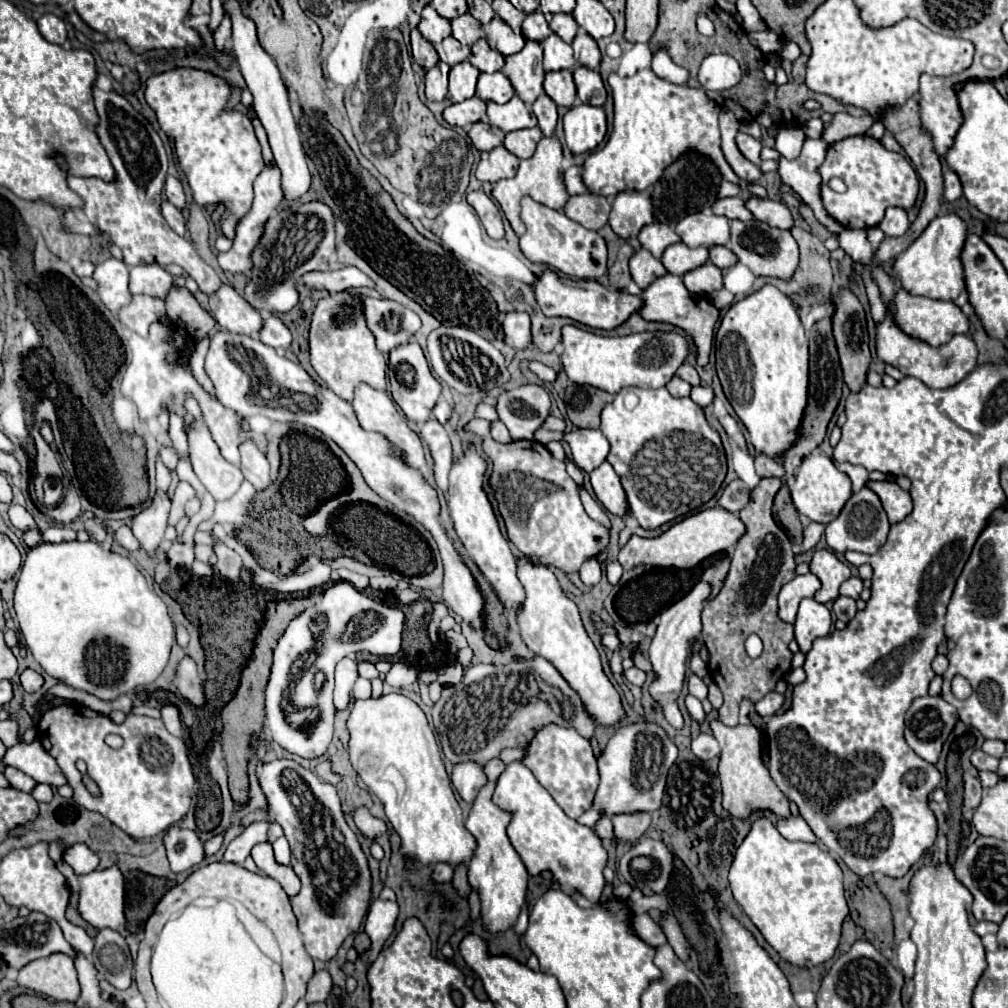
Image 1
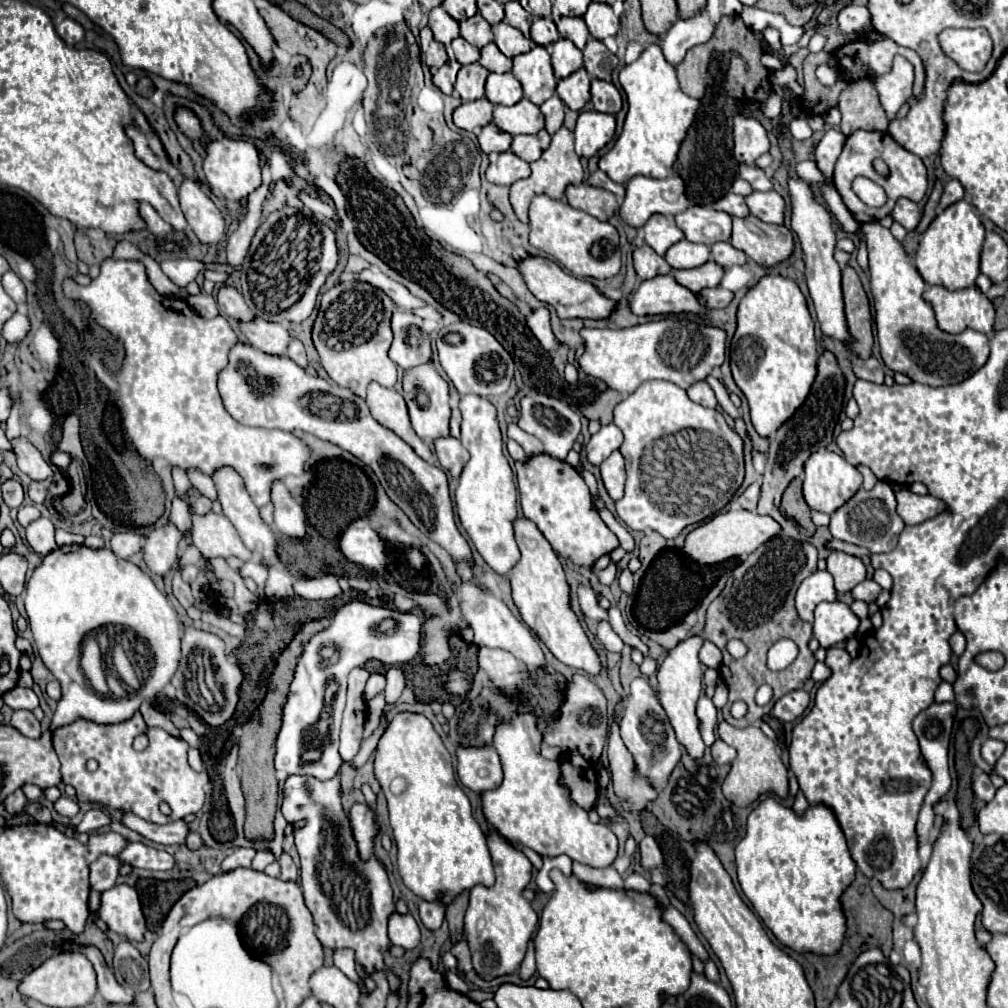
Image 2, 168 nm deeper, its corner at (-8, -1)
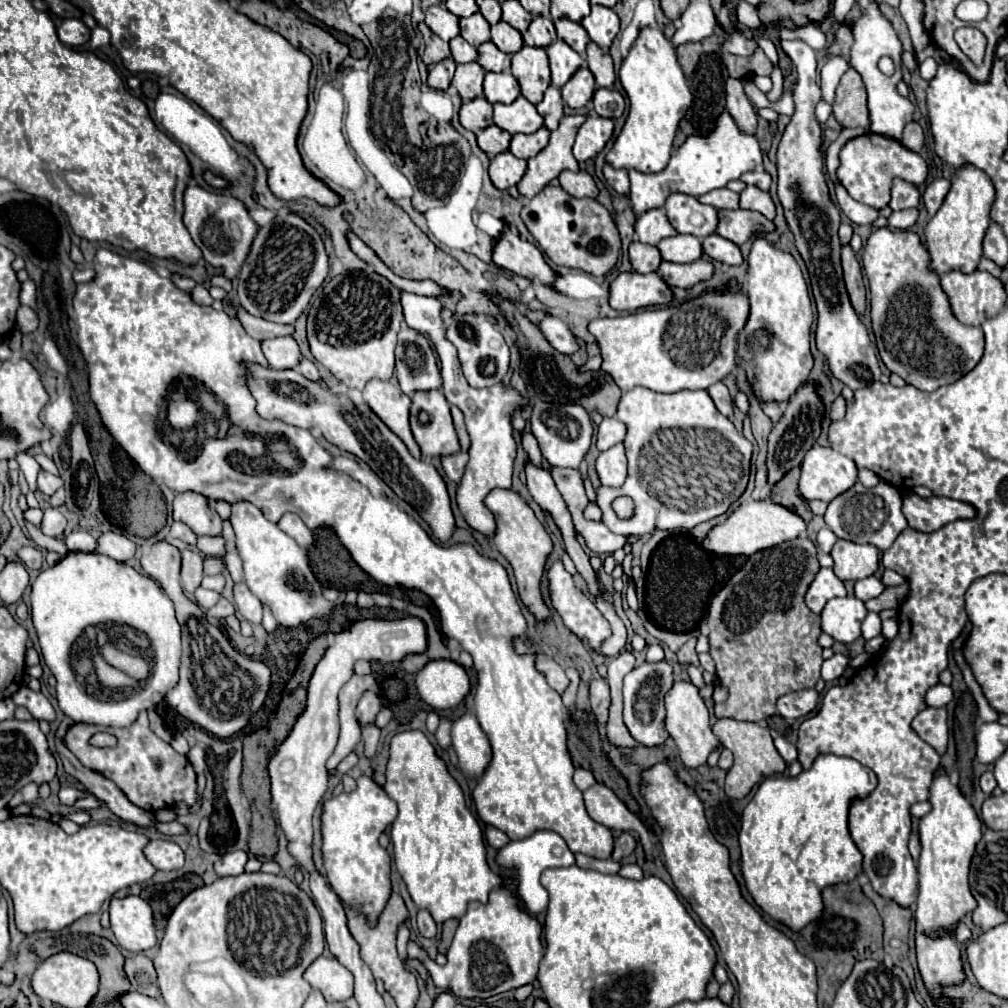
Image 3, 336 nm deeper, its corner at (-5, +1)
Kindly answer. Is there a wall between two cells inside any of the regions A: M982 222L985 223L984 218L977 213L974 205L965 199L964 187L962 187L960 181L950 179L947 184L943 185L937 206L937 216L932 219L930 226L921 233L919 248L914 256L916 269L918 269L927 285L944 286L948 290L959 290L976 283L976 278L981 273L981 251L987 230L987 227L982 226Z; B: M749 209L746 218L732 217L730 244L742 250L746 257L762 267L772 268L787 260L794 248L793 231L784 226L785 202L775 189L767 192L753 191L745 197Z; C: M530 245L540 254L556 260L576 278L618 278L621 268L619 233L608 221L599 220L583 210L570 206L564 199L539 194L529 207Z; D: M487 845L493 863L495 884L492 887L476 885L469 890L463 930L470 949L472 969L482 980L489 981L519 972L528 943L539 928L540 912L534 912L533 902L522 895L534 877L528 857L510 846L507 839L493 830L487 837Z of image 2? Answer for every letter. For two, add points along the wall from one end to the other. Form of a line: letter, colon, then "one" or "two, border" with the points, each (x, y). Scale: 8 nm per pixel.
A: two, border (964, 199), (954, 201), (937, 213)
B: two, border (749, 215), (755, 215), (768, 223), (783, 225)
C: one
D: one

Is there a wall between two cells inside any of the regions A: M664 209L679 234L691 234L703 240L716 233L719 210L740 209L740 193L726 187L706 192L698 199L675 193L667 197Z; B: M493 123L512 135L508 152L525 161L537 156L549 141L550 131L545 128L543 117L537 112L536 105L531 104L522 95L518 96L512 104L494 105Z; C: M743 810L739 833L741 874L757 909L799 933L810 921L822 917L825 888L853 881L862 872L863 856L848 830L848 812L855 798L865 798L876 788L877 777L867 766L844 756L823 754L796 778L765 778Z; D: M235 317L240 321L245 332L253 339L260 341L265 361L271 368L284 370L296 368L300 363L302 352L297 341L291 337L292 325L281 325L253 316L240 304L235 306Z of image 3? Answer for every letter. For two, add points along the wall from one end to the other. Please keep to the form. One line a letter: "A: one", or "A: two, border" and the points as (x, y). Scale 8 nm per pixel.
A: two, border (698, 198), (702, 203), (712, 205), (718, 210)
B: two, border (543, 126), (531, 133), (520, 132), (512, 135)
C: one
D: two, border (290, 335), (281, 334), (260, 341)

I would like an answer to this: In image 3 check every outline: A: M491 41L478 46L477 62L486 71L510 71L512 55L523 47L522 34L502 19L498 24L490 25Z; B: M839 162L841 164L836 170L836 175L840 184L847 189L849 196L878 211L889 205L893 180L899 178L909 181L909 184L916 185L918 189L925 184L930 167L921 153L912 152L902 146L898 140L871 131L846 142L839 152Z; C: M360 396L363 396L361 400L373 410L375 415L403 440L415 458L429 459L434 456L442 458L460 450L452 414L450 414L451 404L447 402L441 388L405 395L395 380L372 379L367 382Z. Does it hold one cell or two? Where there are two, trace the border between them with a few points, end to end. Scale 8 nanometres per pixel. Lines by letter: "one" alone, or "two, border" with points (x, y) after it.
A: two, border (489, 41), (492, 41), (502, 51), (511, 55)
B: one
C: two, border (410, 395), (409, 427), (423, 457)

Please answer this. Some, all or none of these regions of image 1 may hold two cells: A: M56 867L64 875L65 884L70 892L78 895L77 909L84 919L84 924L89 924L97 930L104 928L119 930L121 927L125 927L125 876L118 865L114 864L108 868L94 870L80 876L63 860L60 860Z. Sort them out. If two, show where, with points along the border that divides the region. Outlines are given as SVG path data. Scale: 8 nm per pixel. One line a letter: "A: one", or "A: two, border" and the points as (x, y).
A: one

